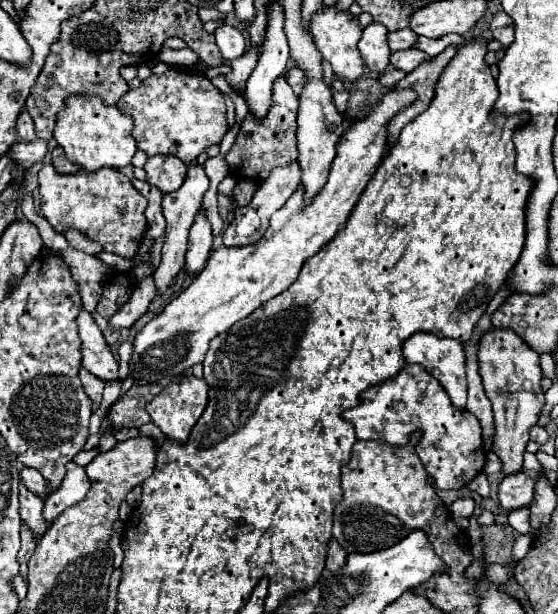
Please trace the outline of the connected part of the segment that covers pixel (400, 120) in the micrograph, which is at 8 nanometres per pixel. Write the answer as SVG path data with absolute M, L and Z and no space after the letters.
M446 47L440 55L432 57L430 61L424 61L420 67L416 67L416 71L408 73L400 83L396 83L396 87L402 87L402 89L414 89L418 93L418 99L404 111L400 111L390 123L388 131L390 131L390 147L396 143L402 127L410 121L414 121L420 113L424 113L430 105L430 101L434 99L434 87L444 71L444 67L448 65L448 61L454 57L456 53L456 47Z

